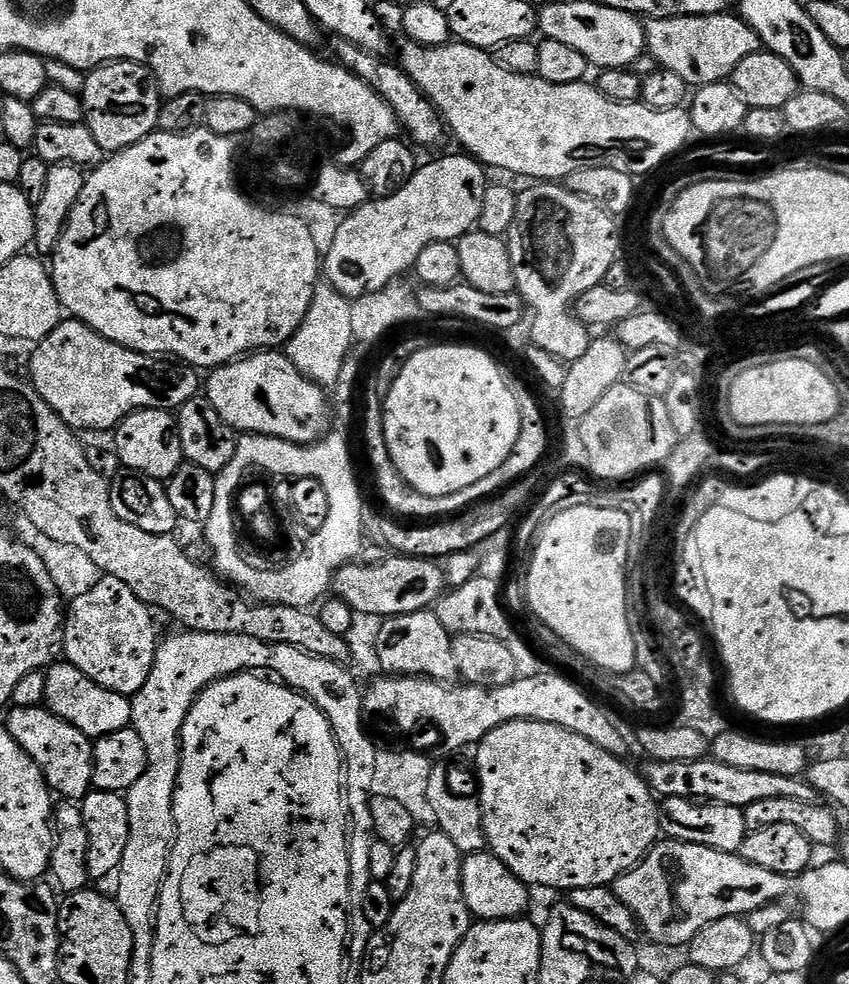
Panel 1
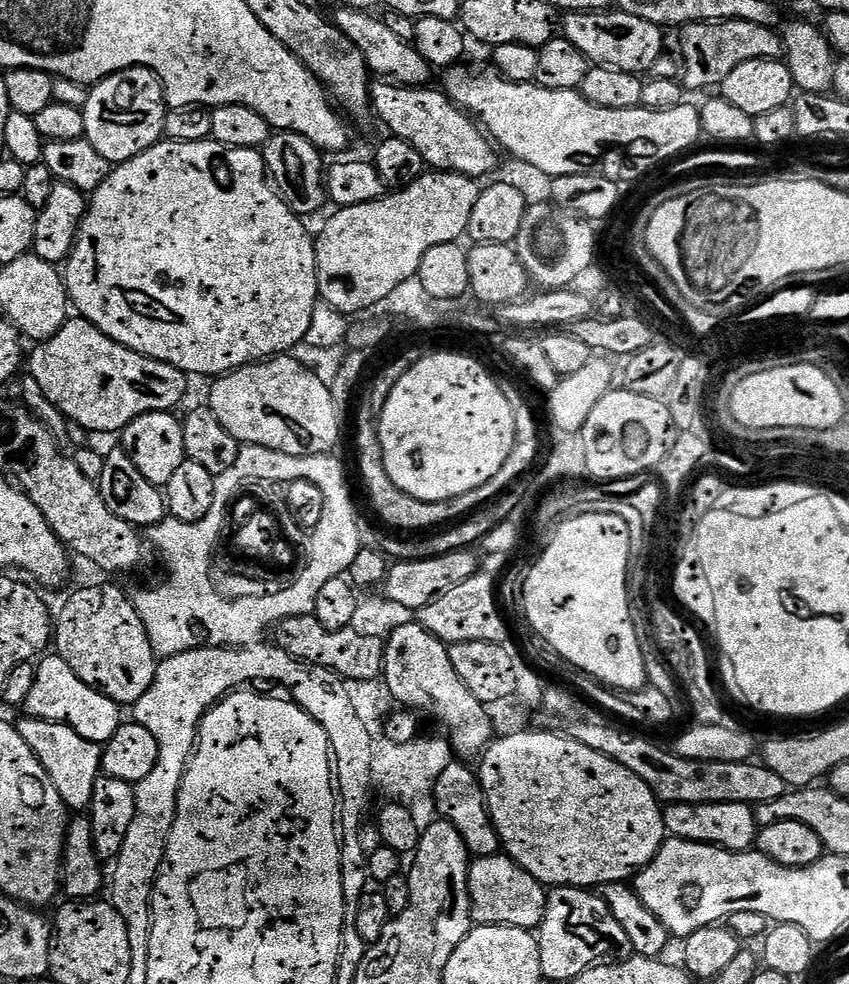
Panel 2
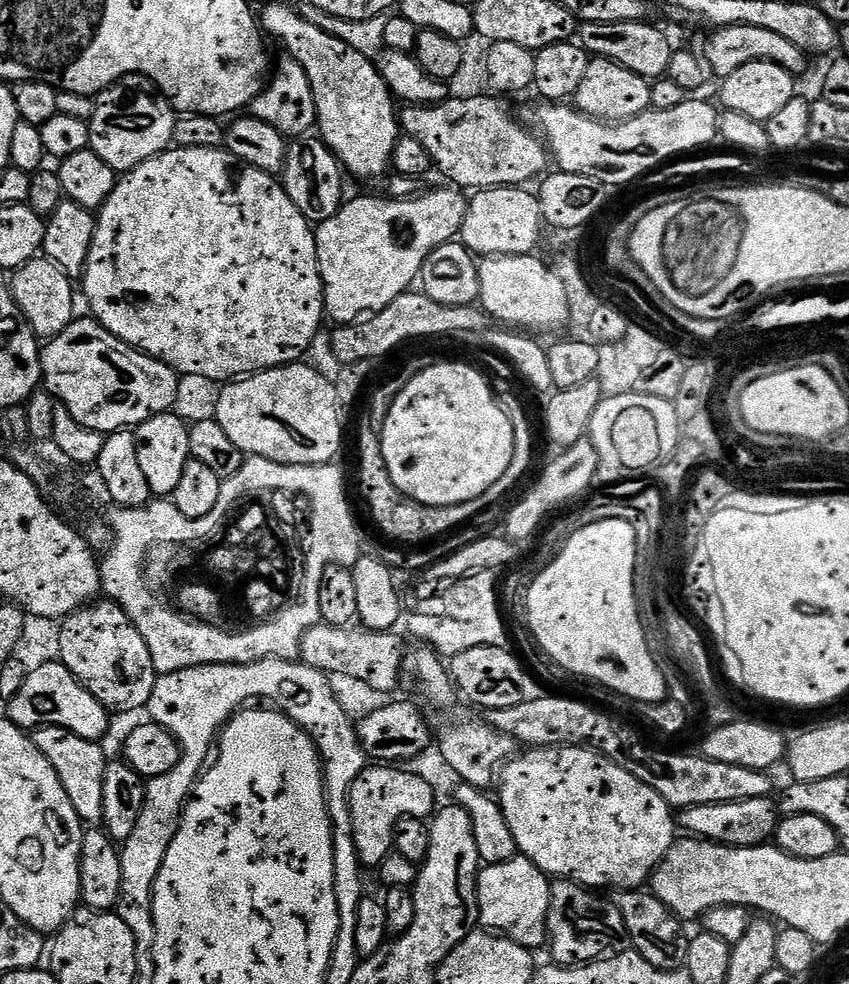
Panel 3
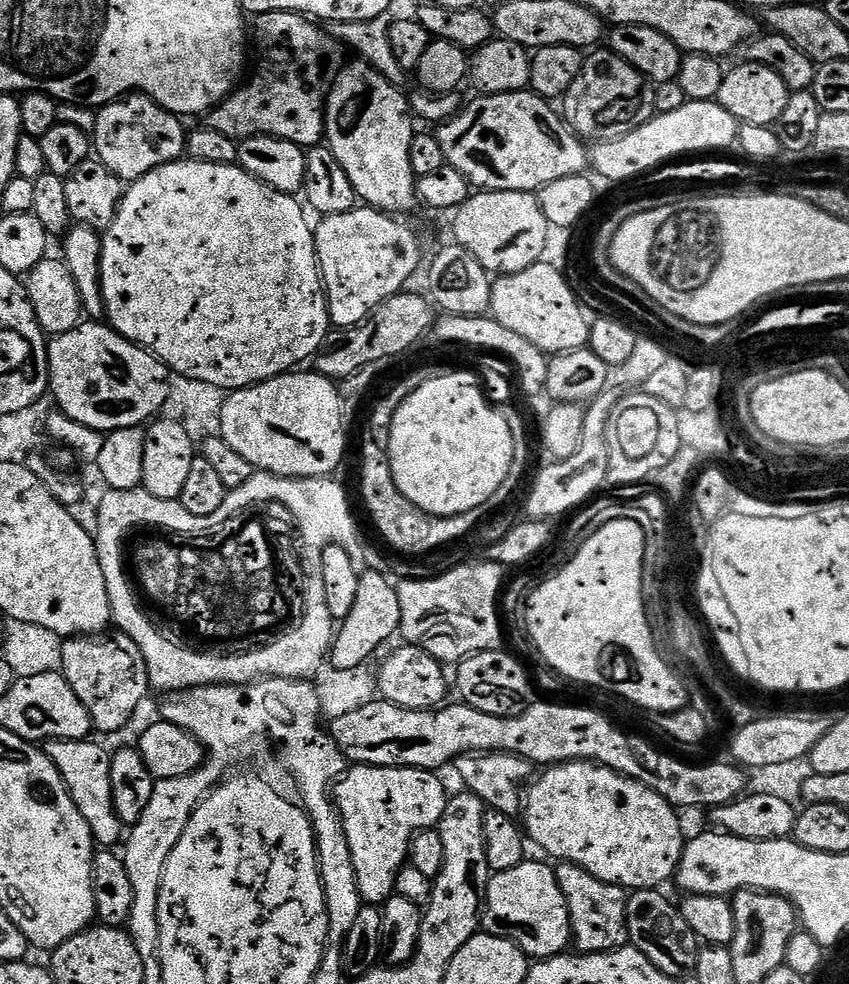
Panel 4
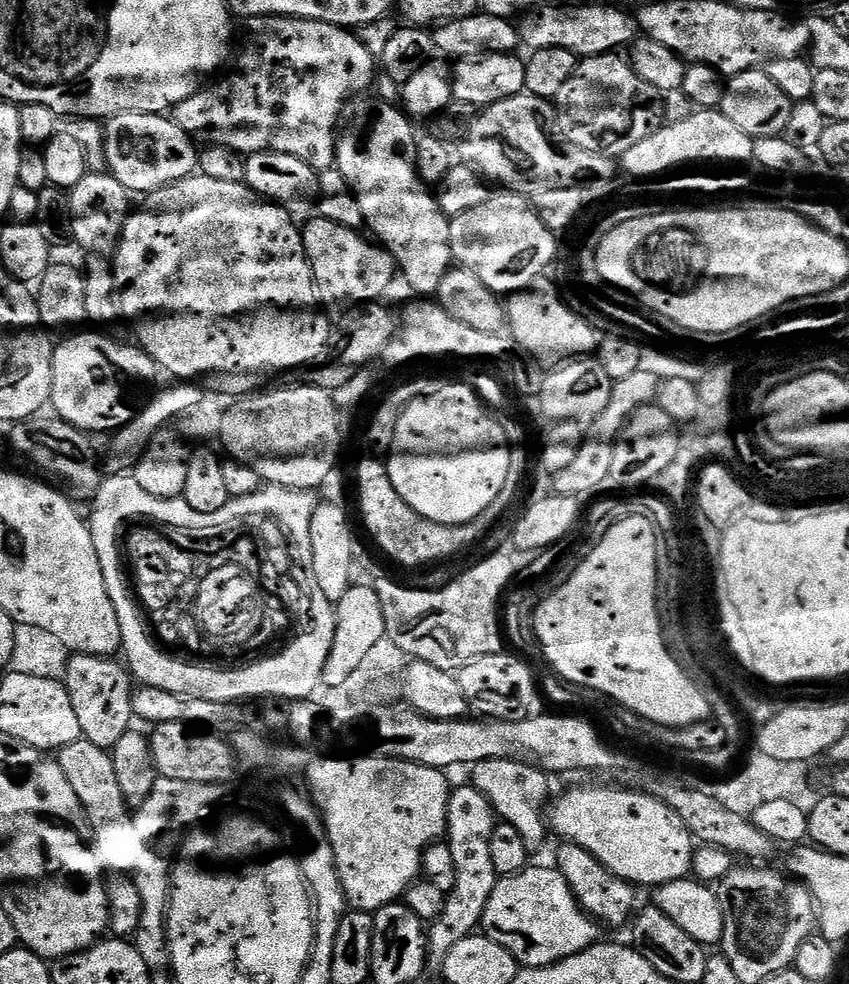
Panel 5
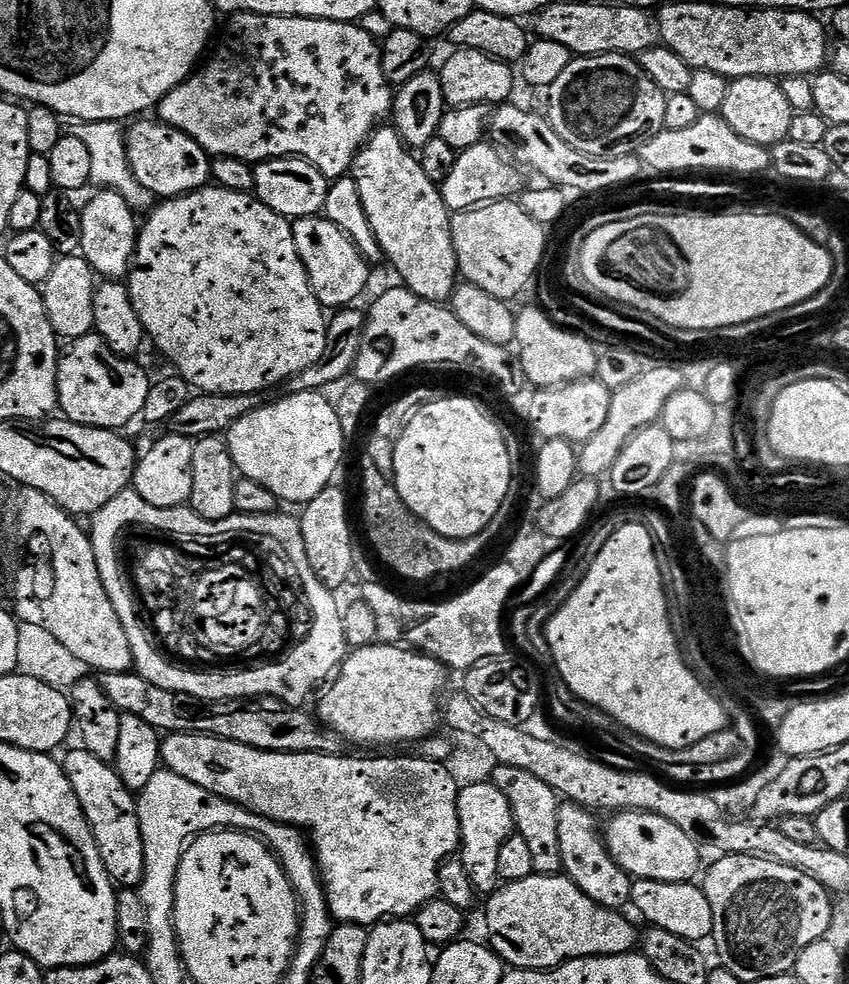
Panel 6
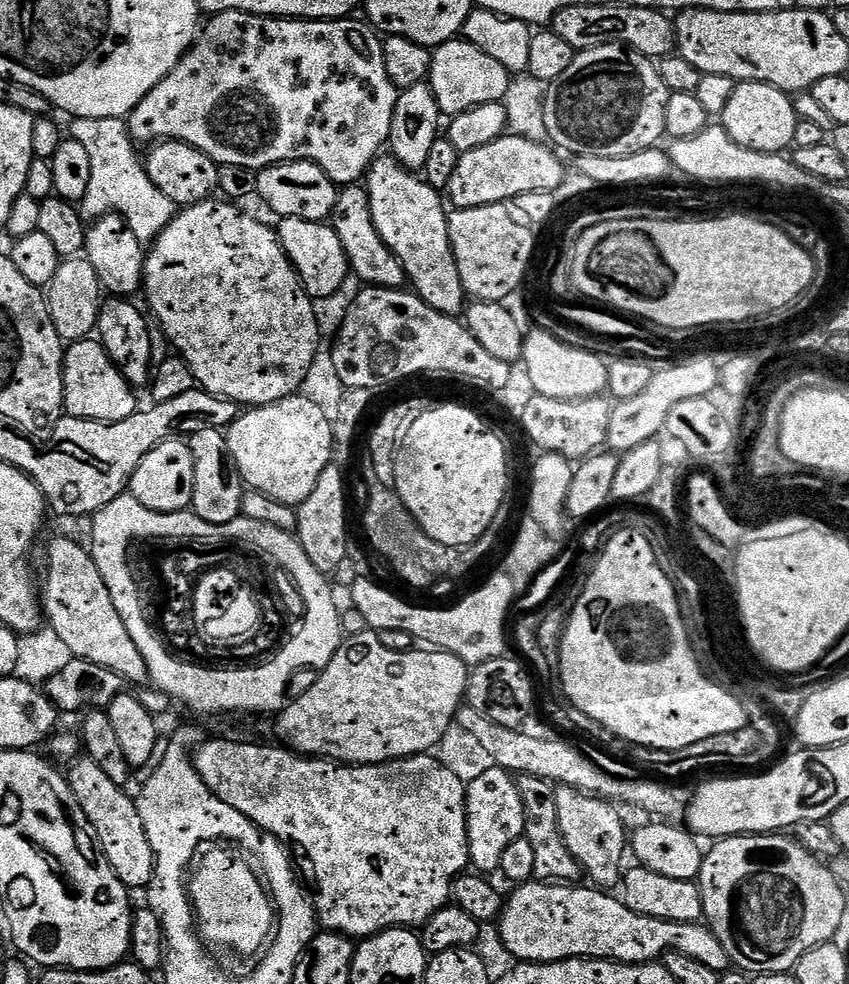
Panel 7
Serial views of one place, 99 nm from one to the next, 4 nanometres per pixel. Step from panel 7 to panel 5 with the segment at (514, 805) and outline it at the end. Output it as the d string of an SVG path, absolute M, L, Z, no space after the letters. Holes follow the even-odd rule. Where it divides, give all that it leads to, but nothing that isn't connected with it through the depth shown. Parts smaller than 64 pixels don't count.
M474 787L452 788L448 798L448 830L446 843L454 858L454 890L445 899L442 914L431 921L427 929L428 964L443 965L450 950L462 942L462 938L473 935L481 927L486 902L490 902L490 894L498 879L494 870L494 862L490 859L490 834L494 834L494 826L498 822L495 810L490 806L486 794Z

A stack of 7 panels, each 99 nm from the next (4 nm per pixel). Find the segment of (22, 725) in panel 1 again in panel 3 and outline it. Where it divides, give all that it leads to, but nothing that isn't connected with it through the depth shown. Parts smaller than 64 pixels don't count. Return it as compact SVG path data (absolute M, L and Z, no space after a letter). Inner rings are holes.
M58 726L35 729L31 738L34 746L38 746L40 753L50 762L50 766L54 766L54 774L58 774L62 790L66 790L66 798L70 798L70 806L74 806L81 821L88 826L99 825L104 818L102 782L110 763L109 757L104 757L101 745Z

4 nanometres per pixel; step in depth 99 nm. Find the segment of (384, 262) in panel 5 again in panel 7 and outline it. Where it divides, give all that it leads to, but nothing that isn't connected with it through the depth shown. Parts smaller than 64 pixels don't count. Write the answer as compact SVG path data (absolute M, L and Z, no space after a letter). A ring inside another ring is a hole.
M283 217L278 224L280 244L288 260L296 268L300 283L304 285L313 301L328 300L347 280L350 280L350 269L346 250L338 242L338 234L328 222L310 222L306 218Z

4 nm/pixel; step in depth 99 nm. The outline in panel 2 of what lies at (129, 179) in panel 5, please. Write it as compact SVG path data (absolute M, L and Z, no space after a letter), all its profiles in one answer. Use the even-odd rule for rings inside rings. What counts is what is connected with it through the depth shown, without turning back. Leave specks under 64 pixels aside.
M127 68L91 85L82 109L86 122L84 139L113 166L124 164L160 143L169 110L160 77L148 68Z

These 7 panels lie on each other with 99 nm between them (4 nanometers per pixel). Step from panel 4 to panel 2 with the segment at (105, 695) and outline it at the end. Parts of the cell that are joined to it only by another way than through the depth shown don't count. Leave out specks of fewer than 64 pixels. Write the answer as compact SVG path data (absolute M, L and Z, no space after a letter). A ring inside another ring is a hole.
M92 584L89 588L80 588L64 604L60 616L54 620L54 652L64 659L66 666L86 682L94 690L106 694L121 706L131 706L150 690L150 682L154 682L158 657L150 646L150 638L146 638L146 626L142 626L142 617L138 614L131 595L112 584Z

